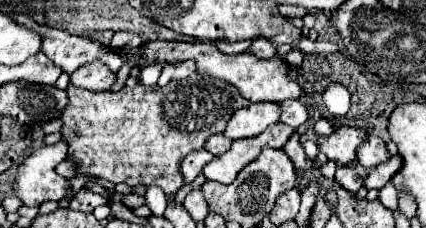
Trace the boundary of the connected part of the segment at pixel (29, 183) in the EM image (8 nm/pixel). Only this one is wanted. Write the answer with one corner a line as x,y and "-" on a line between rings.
36,155
26,159
26,163
20,167
20,173
22,175
18,175
18,181
16,181
16,195
24,201
26,207
38,207
44,201
60,201
66,197
70,189
70,181
62,179
54,171
54,165
48,165
44,159
38,159

